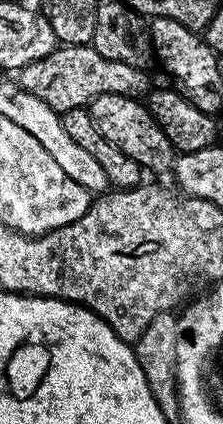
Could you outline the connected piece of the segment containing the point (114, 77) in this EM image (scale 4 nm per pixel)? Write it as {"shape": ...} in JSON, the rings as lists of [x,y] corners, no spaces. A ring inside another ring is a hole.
{"shape":[[[63,45],[37,63],[29,63],[18,70],[17,80],[20,87],[29,91],[29,95],[37,95],[47,106],[62,115],[90,106],[91,101],[101,94],[140,98],[151,87],[147,75],[144,69],[107,59],[90,45]]]}

